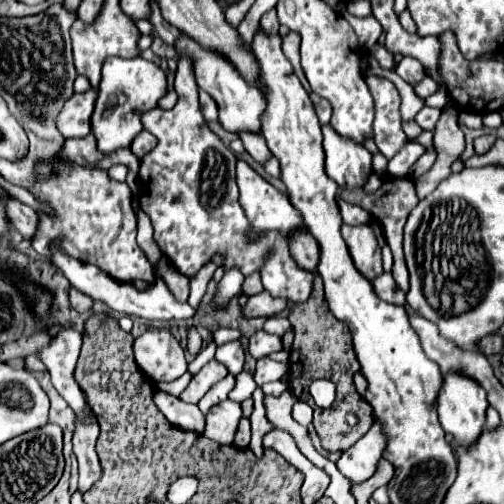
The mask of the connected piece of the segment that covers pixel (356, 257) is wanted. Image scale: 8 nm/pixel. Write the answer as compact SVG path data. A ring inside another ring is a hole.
M342 225L342 239L350 251L356 269L366 277L374 279L382 273L380 245L370 225Z

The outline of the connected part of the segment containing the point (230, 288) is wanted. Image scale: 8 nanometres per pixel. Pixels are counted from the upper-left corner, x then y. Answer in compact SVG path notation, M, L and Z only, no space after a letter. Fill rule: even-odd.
M232 267L224 273L220 285L218 285L218 293L212 301L212 307L214 309L220 309L224 307L224 303L228 303L232 297L240 295L242 293L242 281L244 281L244 275L240 273L238 267Z

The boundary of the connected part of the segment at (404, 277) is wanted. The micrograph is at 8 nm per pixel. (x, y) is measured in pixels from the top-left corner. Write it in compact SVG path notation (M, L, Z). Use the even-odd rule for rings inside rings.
M386 177L386 179L384 179L384 185L382 185L382 189L380 189L378 193L366 195L364 189L352 189L352 191L342 191L342 199L360 205L362 209L366 209L366 211L382 225L386 243L388 243L388 247L392 249L392 255L394 255L394 265L392 265L394 281L398 283L398 287L400 287L404 293L408 293L408 269L406 269L404 253L402 253L402 229L404 229L404 223L406 223L408 213L418 205L418 197L416 197L414 183L412 183L408 177L404 177L404 179Z

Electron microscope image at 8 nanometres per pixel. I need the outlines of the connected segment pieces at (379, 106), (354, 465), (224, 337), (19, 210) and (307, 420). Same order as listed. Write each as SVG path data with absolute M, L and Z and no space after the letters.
M370 75L366 77L370 91L376 103L376 119L374 119L374 141L386 159L392 159L408 141L402 131L400 117L400 93L392 81L386 77Z
M374 423L372 429L358 443L354 443L350 449L346 449L340 455L340 459L336 461L336 467L352 483L366 481L366 477L374 475L378 459L382 459L382 449L384 447L386 447L384 433Z
M216 329L214 331L214 343L216 345L222 345L222 343L234 341L234 339L240 339L240 331L238 329Z
M10 199L6 203L6 209L8 209L8 217L10 221L14 223L14 227L20 231L20 235L28 241L34 239L36 235L36 229L38 229L38 217L36 217L36 211L28 205L22 205L18 199Z
M298 401L298 403L294 405L294 409L292 409L292 417L294 417L300 425L308 427L308 425L312 423L312 407L310 407L308 403L304 403L304 401Z

